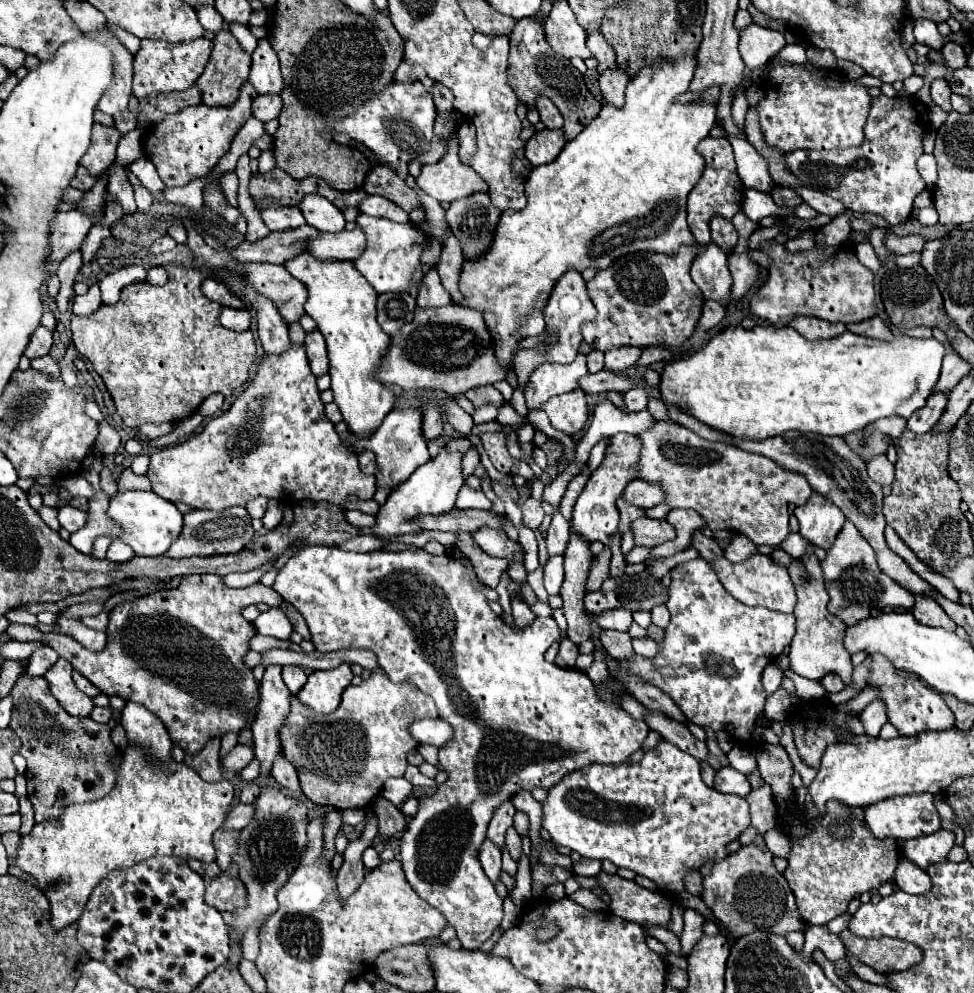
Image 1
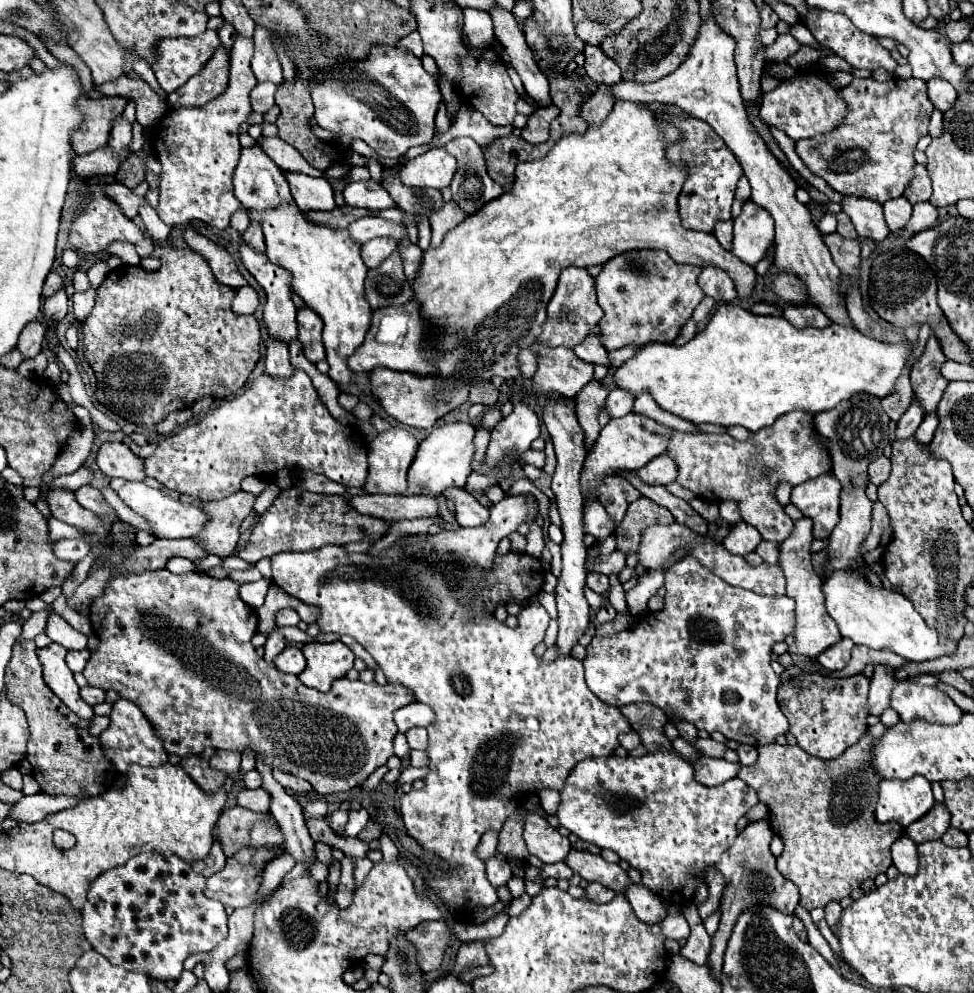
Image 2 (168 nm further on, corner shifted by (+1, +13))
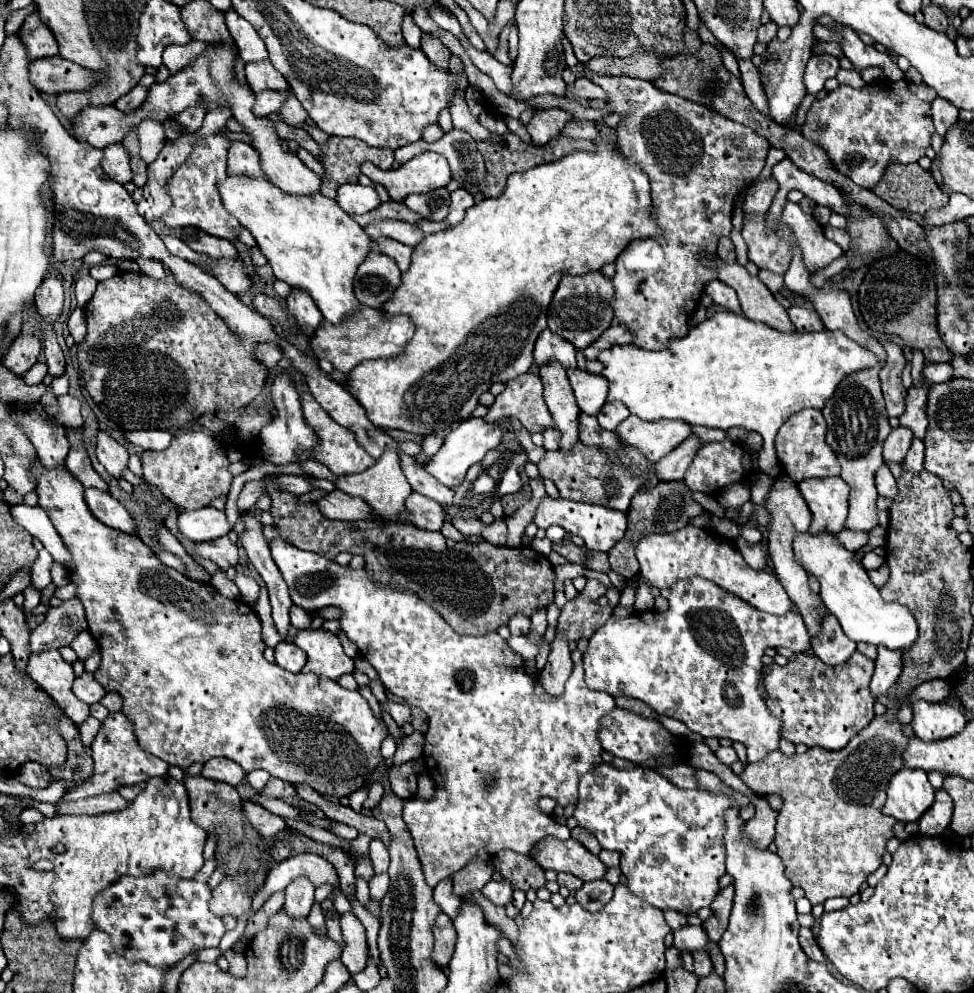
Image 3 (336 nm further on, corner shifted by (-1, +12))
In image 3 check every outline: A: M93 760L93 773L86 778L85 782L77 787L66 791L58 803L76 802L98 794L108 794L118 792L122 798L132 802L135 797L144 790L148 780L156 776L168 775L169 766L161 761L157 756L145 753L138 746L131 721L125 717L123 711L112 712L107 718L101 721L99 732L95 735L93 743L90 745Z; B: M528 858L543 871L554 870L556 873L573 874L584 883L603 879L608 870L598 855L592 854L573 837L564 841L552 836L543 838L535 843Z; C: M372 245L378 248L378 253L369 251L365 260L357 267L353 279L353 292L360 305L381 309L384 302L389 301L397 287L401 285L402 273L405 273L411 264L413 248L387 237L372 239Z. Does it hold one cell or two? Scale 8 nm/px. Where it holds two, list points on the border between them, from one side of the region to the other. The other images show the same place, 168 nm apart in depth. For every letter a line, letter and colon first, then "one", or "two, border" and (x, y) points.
A: two, border (145, 783), (139, 782), (123, 785), (115, 790)
B: one
C: two, border (378, 253), (388, 255), (401, 273)

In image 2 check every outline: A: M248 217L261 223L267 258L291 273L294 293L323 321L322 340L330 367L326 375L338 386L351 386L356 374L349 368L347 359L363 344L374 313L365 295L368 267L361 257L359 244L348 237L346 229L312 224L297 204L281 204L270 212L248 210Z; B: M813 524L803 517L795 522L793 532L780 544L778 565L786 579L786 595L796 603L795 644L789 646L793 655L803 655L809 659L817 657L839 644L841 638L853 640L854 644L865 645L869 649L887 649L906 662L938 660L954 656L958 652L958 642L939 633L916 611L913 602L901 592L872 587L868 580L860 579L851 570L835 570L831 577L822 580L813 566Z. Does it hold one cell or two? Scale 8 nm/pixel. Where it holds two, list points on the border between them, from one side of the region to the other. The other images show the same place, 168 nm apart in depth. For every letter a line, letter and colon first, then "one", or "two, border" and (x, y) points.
A: one
B: two, border (824, 580), (822, 582), (822, 593), (825, 610), (842, 637)

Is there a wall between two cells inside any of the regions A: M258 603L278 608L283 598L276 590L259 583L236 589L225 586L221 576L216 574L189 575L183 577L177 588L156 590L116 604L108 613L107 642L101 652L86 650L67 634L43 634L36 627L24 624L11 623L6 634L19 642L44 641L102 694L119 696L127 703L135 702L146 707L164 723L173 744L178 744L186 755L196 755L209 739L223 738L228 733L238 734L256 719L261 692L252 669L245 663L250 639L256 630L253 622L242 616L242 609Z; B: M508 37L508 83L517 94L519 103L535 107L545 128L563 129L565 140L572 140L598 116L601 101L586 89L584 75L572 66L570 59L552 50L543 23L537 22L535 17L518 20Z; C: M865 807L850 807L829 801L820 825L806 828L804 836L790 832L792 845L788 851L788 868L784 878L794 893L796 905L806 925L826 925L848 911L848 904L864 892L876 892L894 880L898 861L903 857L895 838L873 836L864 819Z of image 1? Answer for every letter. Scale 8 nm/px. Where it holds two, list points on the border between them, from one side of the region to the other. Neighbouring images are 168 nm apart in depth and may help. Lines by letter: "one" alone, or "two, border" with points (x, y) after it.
A: one
B: two, border (535, 106), (534, 100), (538, 94), (546, 96), (559, 111), (563, 119), (563, 128)
C: one

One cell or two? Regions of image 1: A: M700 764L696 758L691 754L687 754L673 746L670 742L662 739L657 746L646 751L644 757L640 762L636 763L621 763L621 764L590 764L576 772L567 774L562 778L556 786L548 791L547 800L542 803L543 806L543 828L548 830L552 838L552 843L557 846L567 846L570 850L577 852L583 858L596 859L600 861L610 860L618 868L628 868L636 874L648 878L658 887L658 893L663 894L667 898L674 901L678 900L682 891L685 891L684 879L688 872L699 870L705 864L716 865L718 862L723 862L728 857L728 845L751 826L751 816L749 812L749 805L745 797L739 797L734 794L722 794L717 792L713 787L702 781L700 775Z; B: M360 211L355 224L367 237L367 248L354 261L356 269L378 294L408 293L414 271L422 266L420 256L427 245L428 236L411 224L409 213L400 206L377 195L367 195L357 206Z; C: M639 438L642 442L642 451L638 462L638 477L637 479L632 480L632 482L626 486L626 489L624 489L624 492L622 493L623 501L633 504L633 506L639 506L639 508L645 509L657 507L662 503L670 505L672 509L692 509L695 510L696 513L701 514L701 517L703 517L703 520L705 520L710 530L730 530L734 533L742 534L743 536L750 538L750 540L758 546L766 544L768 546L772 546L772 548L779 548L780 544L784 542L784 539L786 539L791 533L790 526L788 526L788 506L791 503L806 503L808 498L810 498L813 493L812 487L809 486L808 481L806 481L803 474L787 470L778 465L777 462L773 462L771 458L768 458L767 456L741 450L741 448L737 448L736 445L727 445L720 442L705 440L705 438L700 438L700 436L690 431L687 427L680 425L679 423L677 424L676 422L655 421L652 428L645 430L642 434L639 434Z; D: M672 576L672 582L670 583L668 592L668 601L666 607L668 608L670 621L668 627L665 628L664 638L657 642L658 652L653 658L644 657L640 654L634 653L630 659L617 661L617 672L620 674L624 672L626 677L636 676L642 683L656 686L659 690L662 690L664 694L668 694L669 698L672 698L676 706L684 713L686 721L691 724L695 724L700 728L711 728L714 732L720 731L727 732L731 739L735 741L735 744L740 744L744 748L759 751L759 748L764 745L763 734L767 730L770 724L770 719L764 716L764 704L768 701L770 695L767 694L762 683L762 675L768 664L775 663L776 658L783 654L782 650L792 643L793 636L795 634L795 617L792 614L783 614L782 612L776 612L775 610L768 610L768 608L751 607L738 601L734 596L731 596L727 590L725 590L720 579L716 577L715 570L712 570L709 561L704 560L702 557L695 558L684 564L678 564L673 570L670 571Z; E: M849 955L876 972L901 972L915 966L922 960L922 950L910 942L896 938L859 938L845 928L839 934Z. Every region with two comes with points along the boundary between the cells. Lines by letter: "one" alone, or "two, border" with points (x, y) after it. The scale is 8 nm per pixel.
A: one
B: two, border (360, 213), (384, 217), (391, 221), (410, 223)
C: two, border (637, 479), (640, 478), (658, 484), (664, 490), (665, 502)
D: one
E: one

